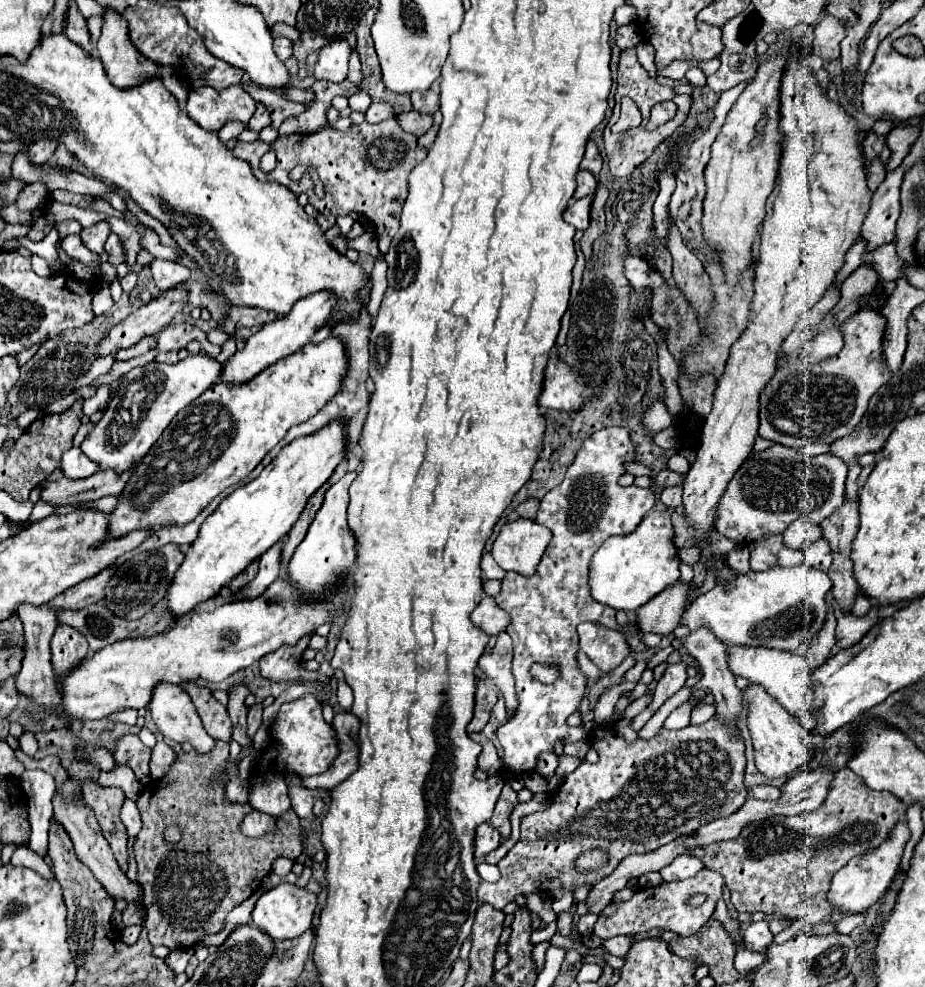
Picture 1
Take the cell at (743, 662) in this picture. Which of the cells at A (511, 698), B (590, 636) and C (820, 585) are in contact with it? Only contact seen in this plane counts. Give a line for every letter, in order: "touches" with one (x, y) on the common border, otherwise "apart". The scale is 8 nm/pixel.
A: apart
B: apart
C: touches (760, 646)

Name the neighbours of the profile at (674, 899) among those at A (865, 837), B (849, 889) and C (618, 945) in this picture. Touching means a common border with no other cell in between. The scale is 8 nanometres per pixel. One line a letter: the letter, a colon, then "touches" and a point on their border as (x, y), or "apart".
A: touches (717, 872)
B: apart
C: touches (617, 936)

